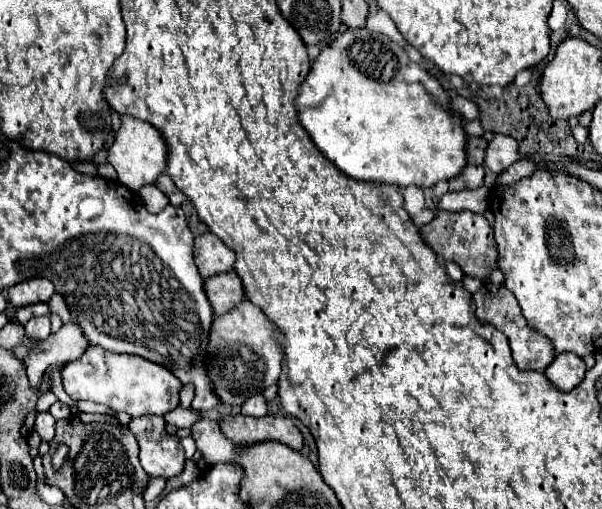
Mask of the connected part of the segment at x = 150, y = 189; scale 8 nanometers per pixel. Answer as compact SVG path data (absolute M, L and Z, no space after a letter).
M148 184L148 186L140 188L138 194L140 194L142 202L144 202L144 208L148 212L152 212L152 214L156 214L156 212L160 212L160 210L164 210L168 206L168 198L154 184Z

